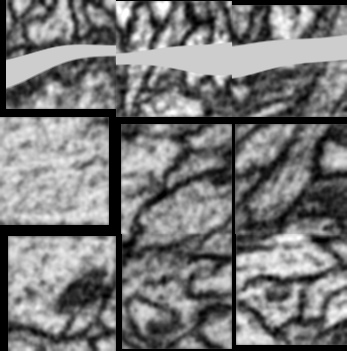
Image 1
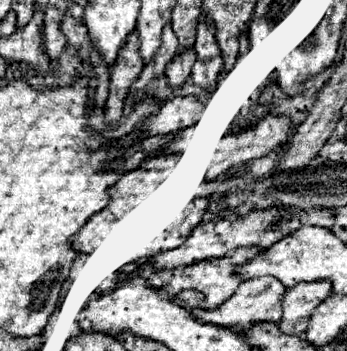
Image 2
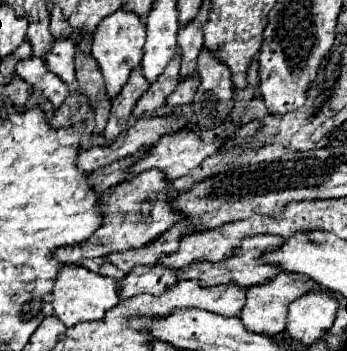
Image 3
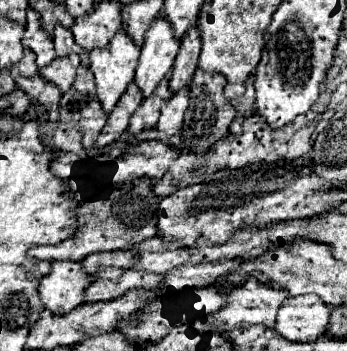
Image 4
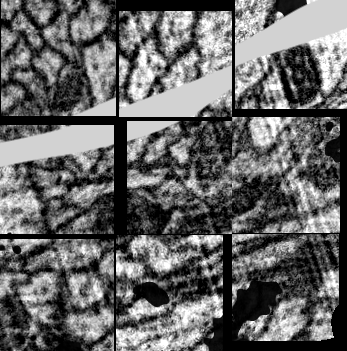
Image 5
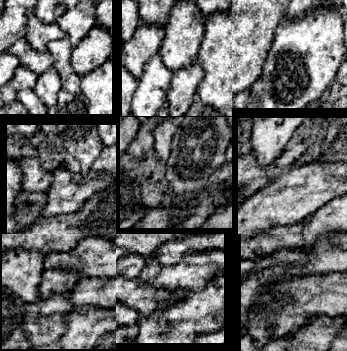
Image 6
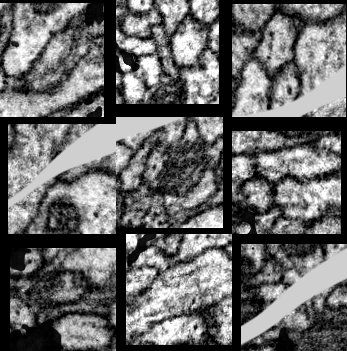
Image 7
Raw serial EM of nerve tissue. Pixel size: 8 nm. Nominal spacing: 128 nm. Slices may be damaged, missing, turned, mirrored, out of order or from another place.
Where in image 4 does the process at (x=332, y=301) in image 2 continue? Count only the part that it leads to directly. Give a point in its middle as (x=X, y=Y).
(x=303, y=319)

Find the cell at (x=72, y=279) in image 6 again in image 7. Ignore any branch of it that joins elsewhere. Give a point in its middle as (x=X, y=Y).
(x=258, y=193)

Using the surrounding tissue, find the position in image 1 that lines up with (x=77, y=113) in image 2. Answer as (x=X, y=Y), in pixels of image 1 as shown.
(x=83, y=126)

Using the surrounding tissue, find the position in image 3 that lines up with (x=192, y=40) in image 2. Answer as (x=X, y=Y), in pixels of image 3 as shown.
(x=203, y=48)

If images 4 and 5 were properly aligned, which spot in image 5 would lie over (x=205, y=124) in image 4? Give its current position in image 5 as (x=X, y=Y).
(x=220, y=141)

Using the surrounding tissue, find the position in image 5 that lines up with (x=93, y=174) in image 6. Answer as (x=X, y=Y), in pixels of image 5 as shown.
(x=88, y=182)

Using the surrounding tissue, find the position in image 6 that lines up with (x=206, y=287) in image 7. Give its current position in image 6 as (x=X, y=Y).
(x=317, y=287)

